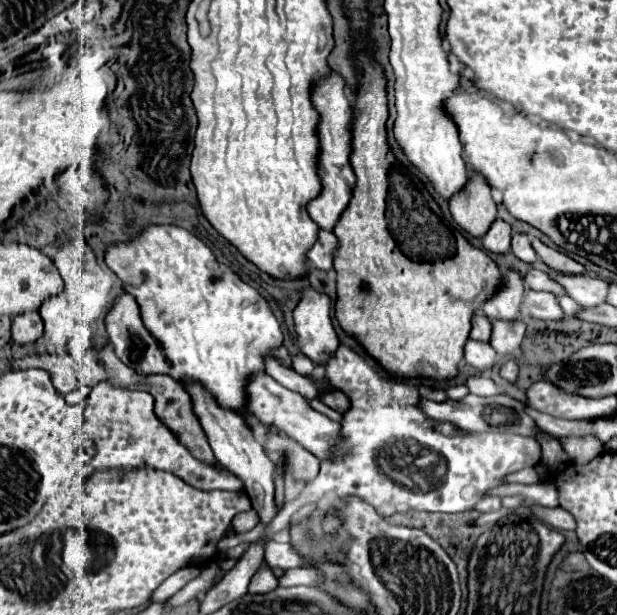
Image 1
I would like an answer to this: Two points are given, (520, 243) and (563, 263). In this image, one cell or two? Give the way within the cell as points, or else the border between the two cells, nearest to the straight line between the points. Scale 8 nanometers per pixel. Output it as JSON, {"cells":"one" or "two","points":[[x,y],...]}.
{"cells":"two","points":[[531,240],[532,248],[535,250],[539,262]]}

